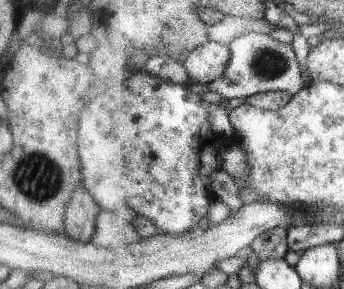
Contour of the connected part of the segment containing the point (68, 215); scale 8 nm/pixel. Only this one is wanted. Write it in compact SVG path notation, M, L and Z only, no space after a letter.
M83 186L74 190L64 208L63 232L75 242L89 243L100 206L85 192Z

